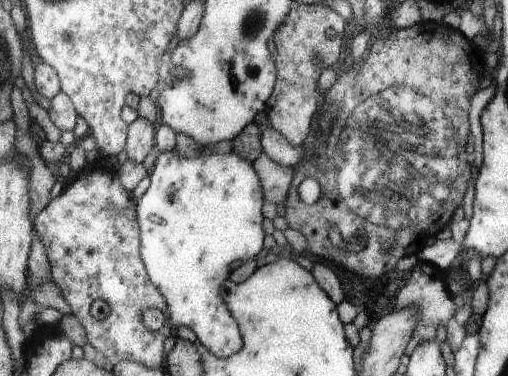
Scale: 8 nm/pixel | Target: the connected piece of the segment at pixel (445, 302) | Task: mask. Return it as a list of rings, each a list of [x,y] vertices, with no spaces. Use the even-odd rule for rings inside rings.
[[[419,261],[410,269],[409,278],[399,289],[394,300],[395,308],[412,306],[418,310],[418,324],[406,346],[406,354],[410,355],[412,350],[425,341],[433,341],[435,338],[435,329],[439,324],[445,326],[448,321],[453,319],[454,312],[457,308],[453,305],[451,294],[446,290],[446,281],[444,271],[435,265]]]

